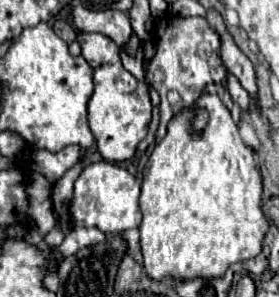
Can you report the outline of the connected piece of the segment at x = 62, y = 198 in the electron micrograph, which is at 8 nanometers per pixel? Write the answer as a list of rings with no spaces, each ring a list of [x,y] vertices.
[[[79,162],[71,170],[67,170],[65,176],[55,184],[55,188],[53,188],[53,206],[55,206],[55,210],[59,210],[63,202],[69,202],[69,198],[73,194],[73,182],[81,174],[81,170],[83,170],[83,162]]]

